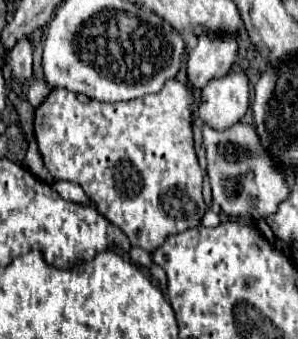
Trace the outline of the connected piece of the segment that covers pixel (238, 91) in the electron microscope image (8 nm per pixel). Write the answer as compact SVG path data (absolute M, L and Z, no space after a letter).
M229 71L223 77L211 79L207 87L201 91L201 101L199 101L199 117L201 121L209 123L215 129L227 129L235 125L249 109L249 95L251 95L251 83L249 77L243 71Z

